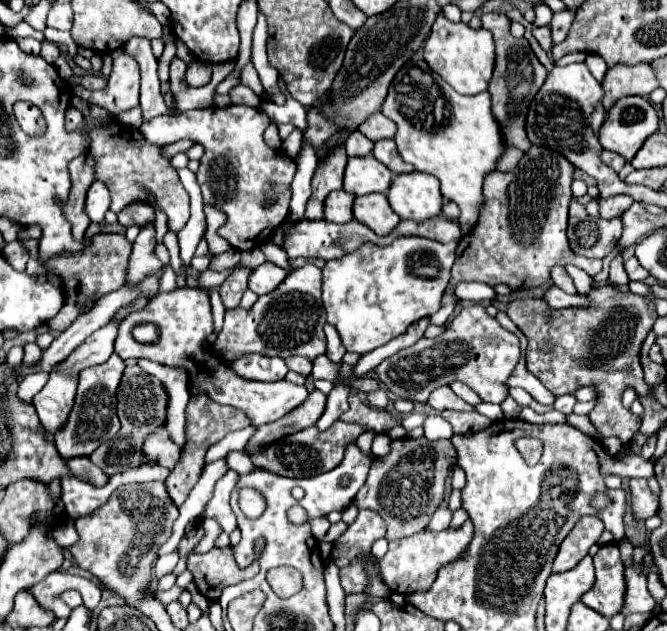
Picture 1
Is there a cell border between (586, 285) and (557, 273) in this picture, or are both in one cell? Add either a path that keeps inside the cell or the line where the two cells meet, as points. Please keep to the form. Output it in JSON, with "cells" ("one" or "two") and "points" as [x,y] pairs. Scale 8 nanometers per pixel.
{"cells":"two","points":[[564,266],[564,269],[566,269],[566,273],[568,273],[568,275],[572,277],[572,281],[574,281],[574,285],[576,286],[578,292]]}

